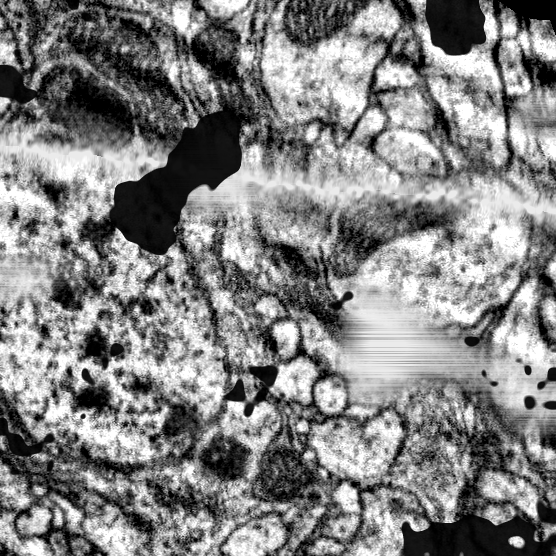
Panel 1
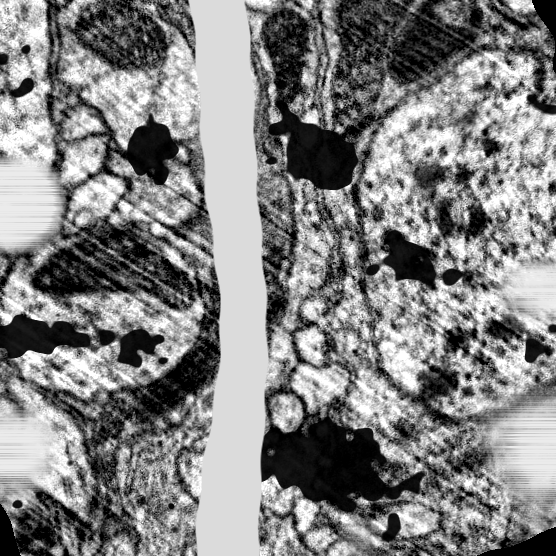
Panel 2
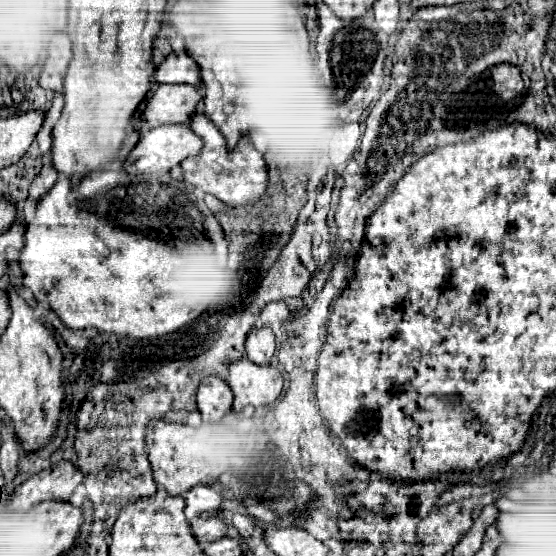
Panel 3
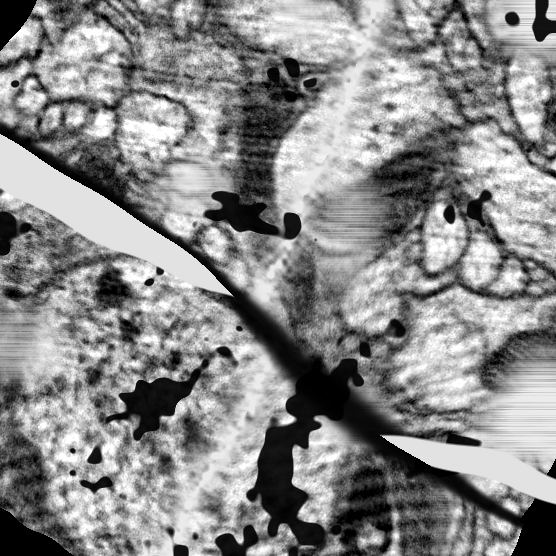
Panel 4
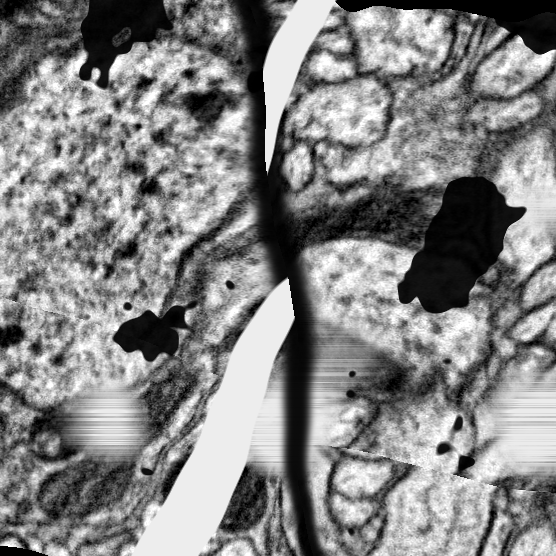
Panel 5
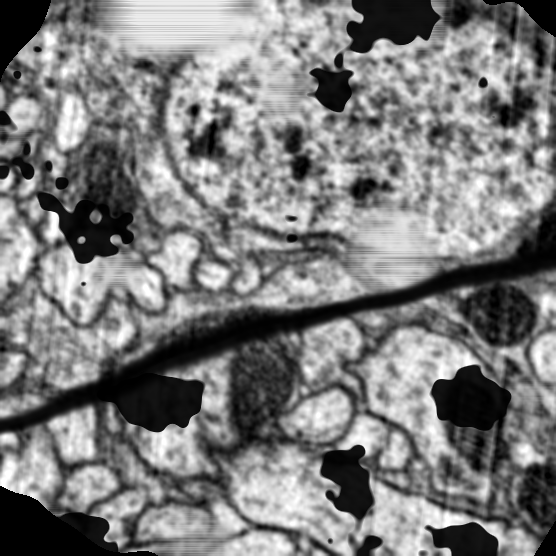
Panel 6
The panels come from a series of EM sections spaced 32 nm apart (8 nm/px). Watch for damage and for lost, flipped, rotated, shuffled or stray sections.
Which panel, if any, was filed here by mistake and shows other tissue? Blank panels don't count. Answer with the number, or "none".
none

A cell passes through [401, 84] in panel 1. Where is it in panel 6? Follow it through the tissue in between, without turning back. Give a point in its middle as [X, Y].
[398, 453]

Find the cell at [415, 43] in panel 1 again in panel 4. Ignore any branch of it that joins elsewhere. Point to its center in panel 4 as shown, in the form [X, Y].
[536, 273]

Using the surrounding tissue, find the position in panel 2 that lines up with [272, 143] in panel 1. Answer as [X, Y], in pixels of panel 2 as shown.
[266, 143]

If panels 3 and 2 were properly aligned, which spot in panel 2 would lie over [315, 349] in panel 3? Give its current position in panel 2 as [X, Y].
[368, 330]

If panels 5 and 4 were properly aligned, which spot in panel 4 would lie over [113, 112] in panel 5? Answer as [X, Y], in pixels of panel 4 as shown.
[88, 363]

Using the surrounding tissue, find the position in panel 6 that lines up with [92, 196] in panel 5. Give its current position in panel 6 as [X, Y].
[342, 127]

